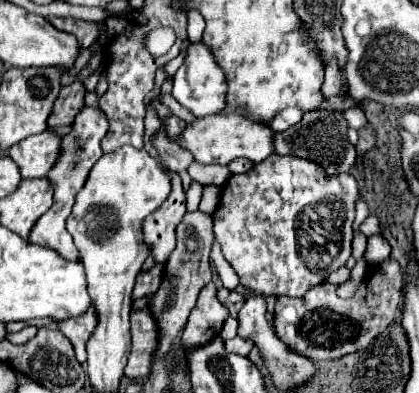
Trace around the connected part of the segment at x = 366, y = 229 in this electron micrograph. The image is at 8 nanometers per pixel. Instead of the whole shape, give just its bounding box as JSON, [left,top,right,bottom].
[359,215,381,237]

